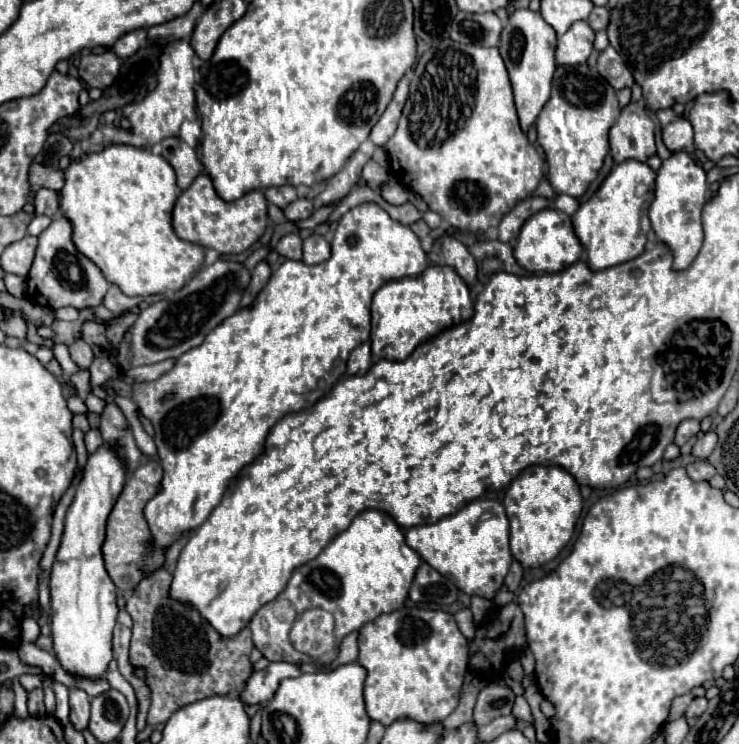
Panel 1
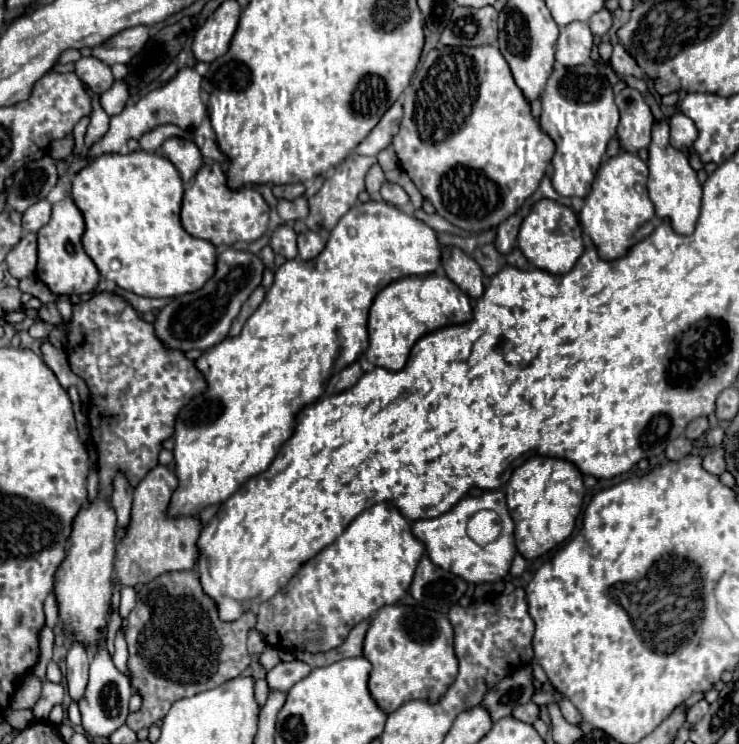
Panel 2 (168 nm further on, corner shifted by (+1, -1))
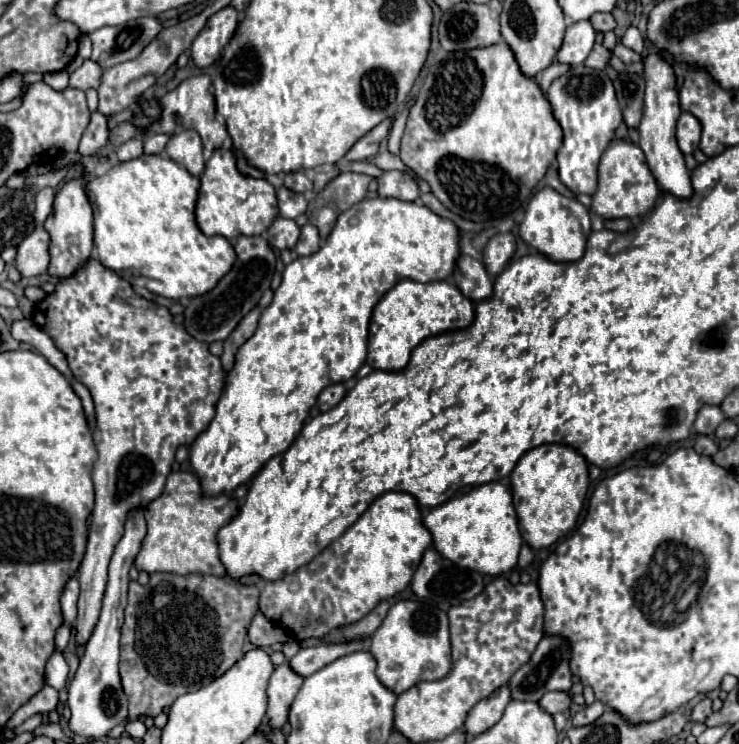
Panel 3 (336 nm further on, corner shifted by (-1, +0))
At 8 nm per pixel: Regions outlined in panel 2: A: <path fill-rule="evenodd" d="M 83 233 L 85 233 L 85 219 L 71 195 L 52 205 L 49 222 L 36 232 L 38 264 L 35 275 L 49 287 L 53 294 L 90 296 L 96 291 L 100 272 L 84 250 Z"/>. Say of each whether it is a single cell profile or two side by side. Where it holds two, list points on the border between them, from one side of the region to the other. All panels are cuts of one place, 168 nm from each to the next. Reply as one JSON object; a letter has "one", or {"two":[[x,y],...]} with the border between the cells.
{"A":"one"}

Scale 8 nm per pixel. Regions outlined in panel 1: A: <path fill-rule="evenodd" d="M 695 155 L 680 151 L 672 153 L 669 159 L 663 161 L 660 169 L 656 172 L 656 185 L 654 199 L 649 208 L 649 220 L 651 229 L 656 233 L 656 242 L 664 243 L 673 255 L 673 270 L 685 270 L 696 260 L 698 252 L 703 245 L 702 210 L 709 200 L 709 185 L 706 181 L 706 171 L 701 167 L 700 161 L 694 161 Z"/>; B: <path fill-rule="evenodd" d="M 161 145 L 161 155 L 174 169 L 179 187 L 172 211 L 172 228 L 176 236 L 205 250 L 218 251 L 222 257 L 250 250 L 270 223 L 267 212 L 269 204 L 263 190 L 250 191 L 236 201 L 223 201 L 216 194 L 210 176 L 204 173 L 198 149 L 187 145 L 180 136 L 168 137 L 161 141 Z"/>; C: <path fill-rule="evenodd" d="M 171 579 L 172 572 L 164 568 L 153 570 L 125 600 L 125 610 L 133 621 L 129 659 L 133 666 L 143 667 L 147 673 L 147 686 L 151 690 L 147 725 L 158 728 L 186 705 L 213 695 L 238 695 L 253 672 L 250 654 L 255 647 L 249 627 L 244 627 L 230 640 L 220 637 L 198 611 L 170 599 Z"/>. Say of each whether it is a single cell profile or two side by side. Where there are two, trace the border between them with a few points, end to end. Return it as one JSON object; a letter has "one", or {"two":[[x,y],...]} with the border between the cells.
{"A":"one","B":{"two":[[203,173],[186,188],[179,191]]},"C":"one"}

